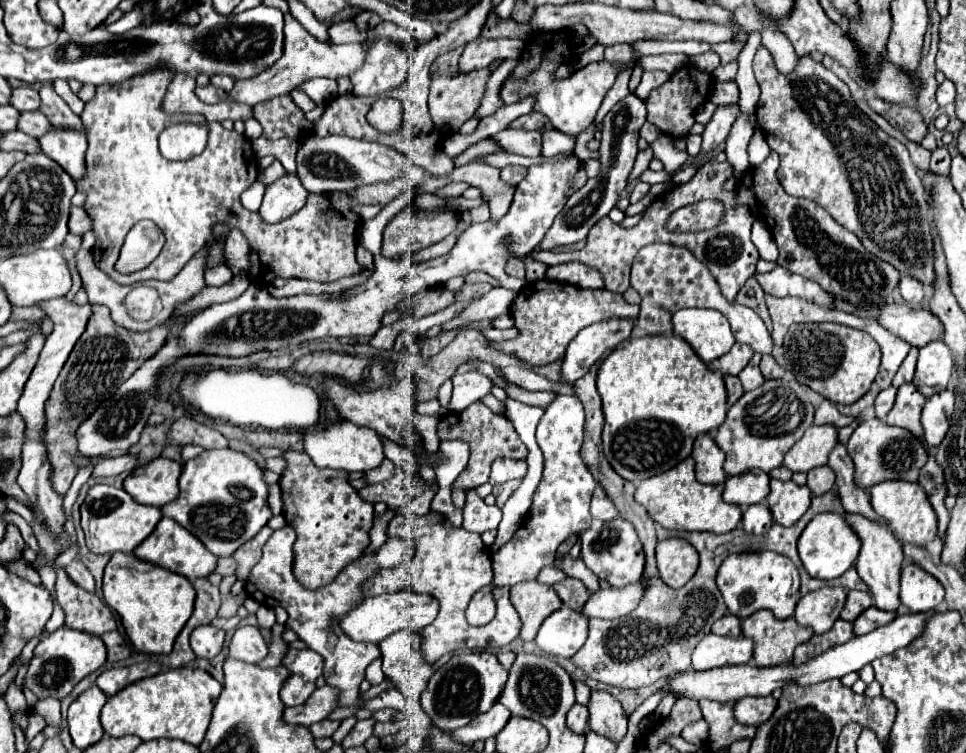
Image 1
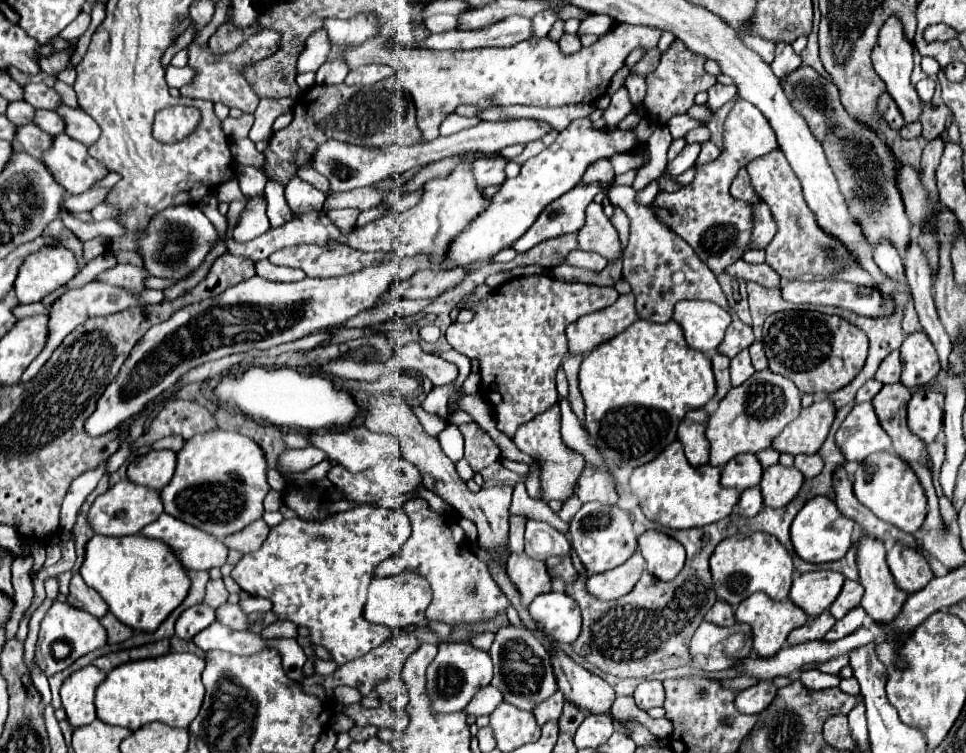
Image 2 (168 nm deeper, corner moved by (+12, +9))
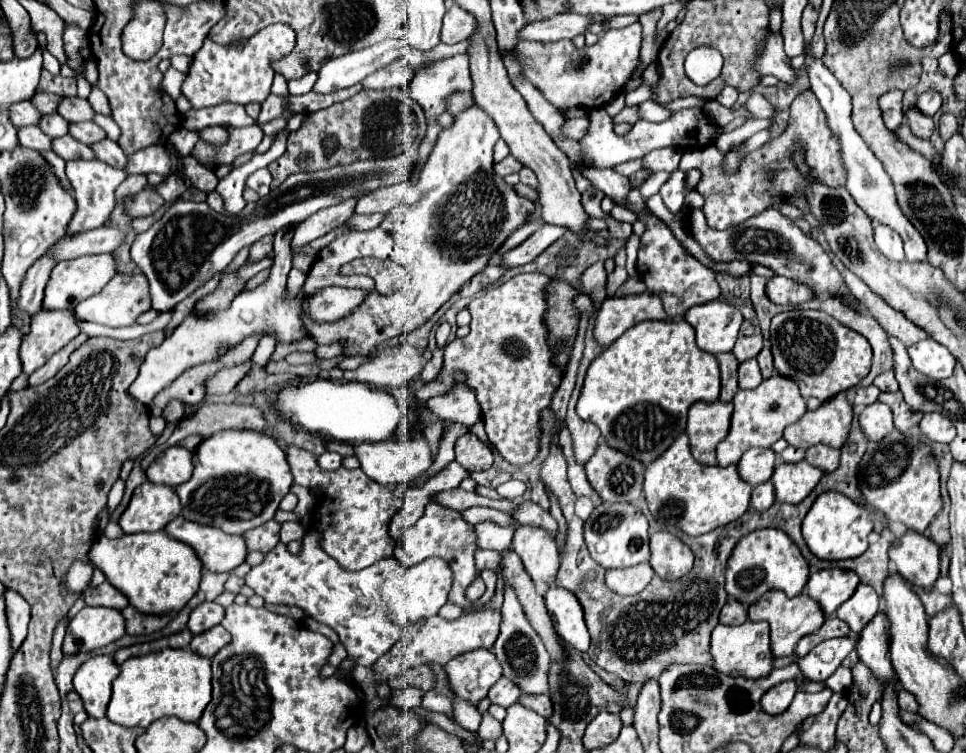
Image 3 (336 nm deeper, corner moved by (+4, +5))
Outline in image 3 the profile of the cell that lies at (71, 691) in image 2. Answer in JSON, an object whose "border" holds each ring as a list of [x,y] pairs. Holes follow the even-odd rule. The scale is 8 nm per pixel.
{"border":[[[94,655],[74,673],[74,691],[82,697],[84,709],[90,717],[104,717],[110,701],[112,681],[118,677],[120,667],[110,655]]]}

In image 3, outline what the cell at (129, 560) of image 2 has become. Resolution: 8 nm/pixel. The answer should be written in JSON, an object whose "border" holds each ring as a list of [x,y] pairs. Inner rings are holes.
{"border":[[[164,531],[134,533],[120,539],[108,539],[102,535],[94,543],[90,559],[106,573],[108,581],[130,599],[130,605],[142,613],[154,615],[170,611],[178,613],[192,599],[192,595],[196,595],[202,575],[202,563],[196,551],[178,539],[168,537]]]}

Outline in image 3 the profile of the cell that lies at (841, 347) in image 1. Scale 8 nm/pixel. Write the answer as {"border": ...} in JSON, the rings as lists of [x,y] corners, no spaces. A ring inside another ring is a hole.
{"border":[[[794,309],[778,313],[772,319],[770,333],[776,371],[796,381],[804,399],[816,397],[828,401],[836,393],[856,387],[870,371],[870,343],[860,333],[844,327],[822,311]]]}

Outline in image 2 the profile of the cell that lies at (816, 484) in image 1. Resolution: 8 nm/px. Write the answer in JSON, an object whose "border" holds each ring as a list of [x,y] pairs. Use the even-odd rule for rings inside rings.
{"border":[[[814,453],[814,455],[796,455],[794,467],[798,471],[802,471],[802,475],[806,479],[810,479],[810,477],[816,477],[822,471],[824,463],[822,463],[822,457],[818,453]]]}

